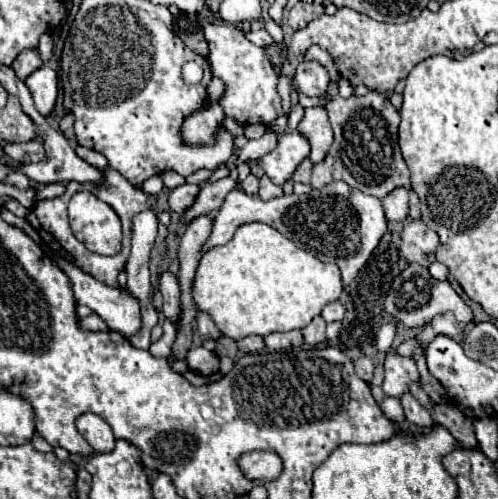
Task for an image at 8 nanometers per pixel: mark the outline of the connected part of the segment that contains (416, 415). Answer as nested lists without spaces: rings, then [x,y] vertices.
[[[404,394],[400,398],[400,402],[402,402],[402,408],[404,408],[404,414],[406,414],[406,422],[408,424],[414,424],[418,428],[430,428],[430,426],[436,424],[434,418],[430,422],[430,412],[426,408],[422,408],[412,394]]]

